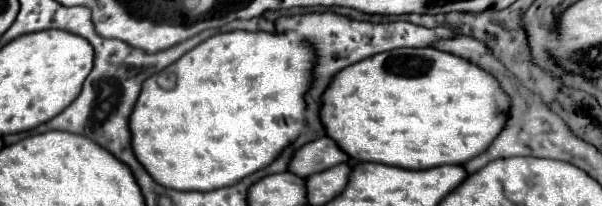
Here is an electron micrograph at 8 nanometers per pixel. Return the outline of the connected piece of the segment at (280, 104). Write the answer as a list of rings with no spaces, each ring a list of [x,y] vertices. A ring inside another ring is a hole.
[[[233,30],[233,32],[219,32],[209,40],[201,42],[197,48],[181,56],[175,64],[167,66],[165,70],[153,74],[145,80],[141,96],[135,104],[135,110],[129,118],[129,128],[133,136],[133,150],[137,160],[151,172],[151,176],[165,188],[175,190],[217,190],[225,186],[233,186],[245,176],[267,168],[289,144],[293,144],[299,134],[305,130],[305,92],[309,92],[309,60],[313,60],[313,52],[301,44],[301,40],[293,40],[293,36],[281,36],[281,32],[247,32],[247,30]]]

